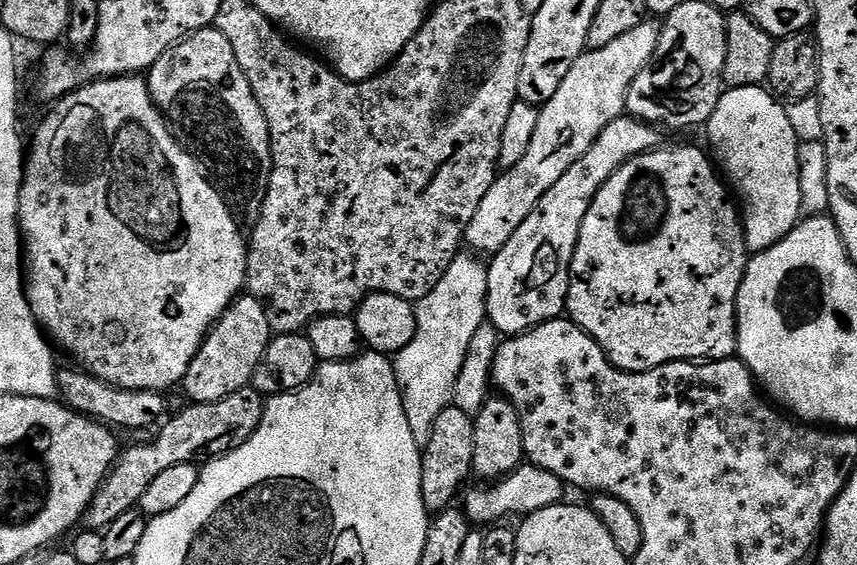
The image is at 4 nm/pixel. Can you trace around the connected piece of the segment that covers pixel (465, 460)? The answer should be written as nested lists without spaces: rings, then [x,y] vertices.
[[[454,406],[442,410],[433,424],[429,444],[422,448],[422,498],[429,513],[439,514],[461,495],[462,489],[469,483],[468,476],[473,475],[474,462],[474,426],[473,417]]]

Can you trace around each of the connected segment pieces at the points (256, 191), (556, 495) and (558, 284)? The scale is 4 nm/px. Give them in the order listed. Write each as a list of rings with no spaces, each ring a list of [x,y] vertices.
[[[215,26],[203,28],[166,50],[166,54],[162,54],[162,58],[148,69],[146,79],[153,102],[174,129],[180,143],[207,165],[213,177],[221,176],[228,180],[222,188],[229,208],[237,213],[249,212],[252,218],[259,216],[272,173],[272,139],[266,114],[262,114],[262,106],[258,106],[258,98],[254,98],[246,74],[242,66],[238,66],[238,58],[234,58],[234,46],[226,42]]]
[[[527,462],[521,464],[519,468],[515,468],[504,479],[480,487],[484,488],[469,487],[462,496],[462,501],[464,500],[462,502],[463,512],[476,526],[496,526],[503,521],[500,520],[503,516],[523,518],[532,512],[546,510],[546,506],[561,503],[565,499],[564,491],[566,491],[564,481],[559,480],[554,474],[550,474],[550,470],[542,470]]]
[[[621,118],[610,122],[610,126],[602,130],[594,146],[590,146],[590,150],[586,150],[586,154],[582,154],[582,158],[578,158],[578,162],[574,162],[574,166],[570,166],[570,170],[566,170],[566,174],[562,174],[562,178],[558,178],[558,182],[554,182],[554,186],[550,186],[546,194],[542,194],[538,206],[534,206],[526,222],[522,222],[522,226],[514,230],[514,238],[510,238],[510,242],[506,242],[502,250],[494,253],[491,257],[492,264],[487,265],[487,319],[497,332],[511,338],[522,332],[528,332],[531,328],[537,328],[539,324],[545,324],[548,320],[555,320],[565,315],[570,266],[574,258],[578,234],[582,230],[582,218],[586,218],[586,210],[590,210],[590,202],[598,194],[598,190],[602,190],[602,186],[608,179],[622,165],[630,162],[630,158],[661,147],[662,140],[659,135],[661,136],[661,133],[653,125],[646,124],[643,120]]]

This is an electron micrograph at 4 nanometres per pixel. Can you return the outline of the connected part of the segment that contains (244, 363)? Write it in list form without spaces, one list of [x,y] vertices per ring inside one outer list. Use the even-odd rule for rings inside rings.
[[[250,294],[241,295],[224,311],[222,318],[205,338],[194,362],[190,362],[190,370],[186,370],[182,385],[182,391],[189,396],[187,399],[193,404],[218,402],[238,390],[249,387],[254,378],[254,370],[258,370],[258,362],[262,362],[262,354],[266,354],[268,343],[272,340],[273,335],[270,322],[266,318],[264,304],[260,300],[254,299]]]

